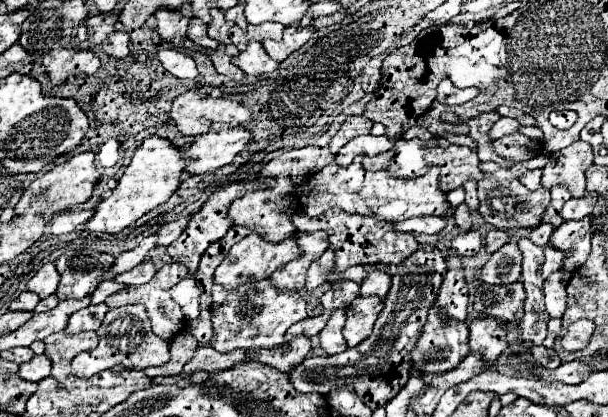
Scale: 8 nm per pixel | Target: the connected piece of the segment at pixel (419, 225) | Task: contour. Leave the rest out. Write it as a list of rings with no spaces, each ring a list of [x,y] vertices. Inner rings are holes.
[[[413,216],[405,222],[393,222],[393,230],[411,232],[411,234],[437,234],[445,226],[445,220],[439,216]]]

